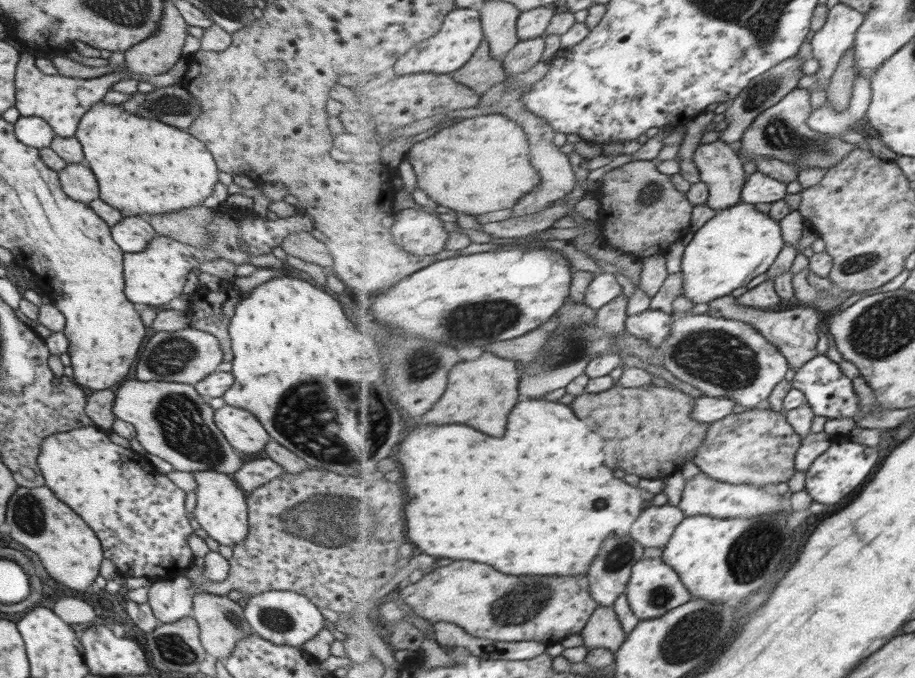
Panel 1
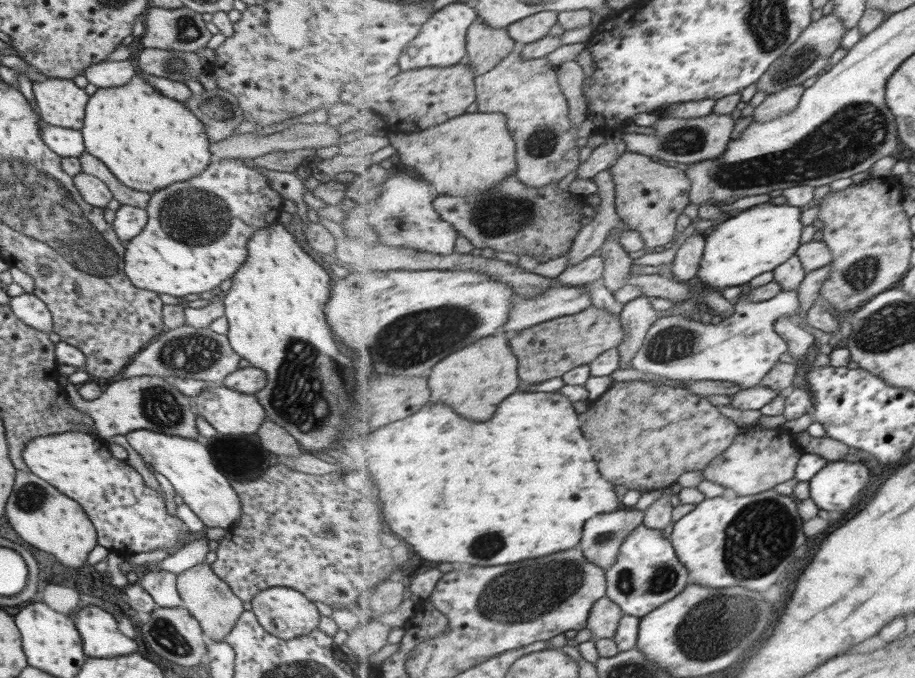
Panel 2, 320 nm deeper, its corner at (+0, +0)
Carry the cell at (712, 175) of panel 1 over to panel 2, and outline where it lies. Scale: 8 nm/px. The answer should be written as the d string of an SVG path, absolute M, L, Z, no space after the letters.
M713 112L696 118L678 118L669 114L665 117L658 116L652 125L654 134L624 133L622 137L631 152L690 165L721 157L730 144L735 122L729 114Z

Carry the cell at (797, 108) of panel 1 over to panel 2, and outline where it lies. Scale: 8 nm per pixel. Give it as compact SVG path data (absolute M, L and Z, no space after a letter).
M808 84L789 86L779 92L769 92L769 96L754 111L755 121L767 122L779 115L792 113L802 100Z

